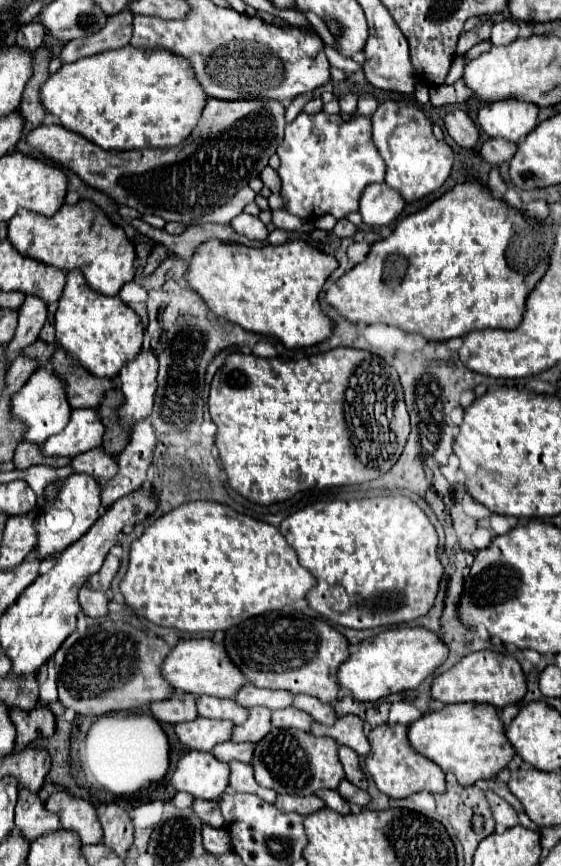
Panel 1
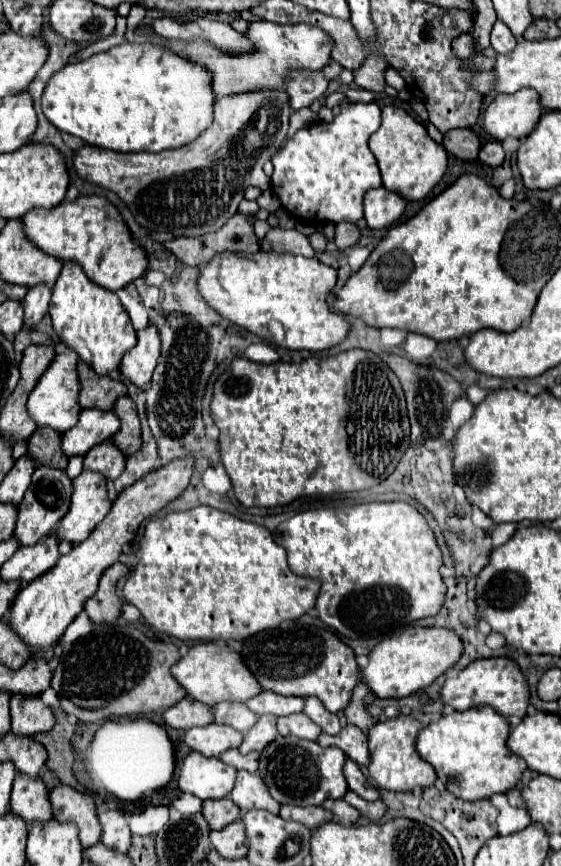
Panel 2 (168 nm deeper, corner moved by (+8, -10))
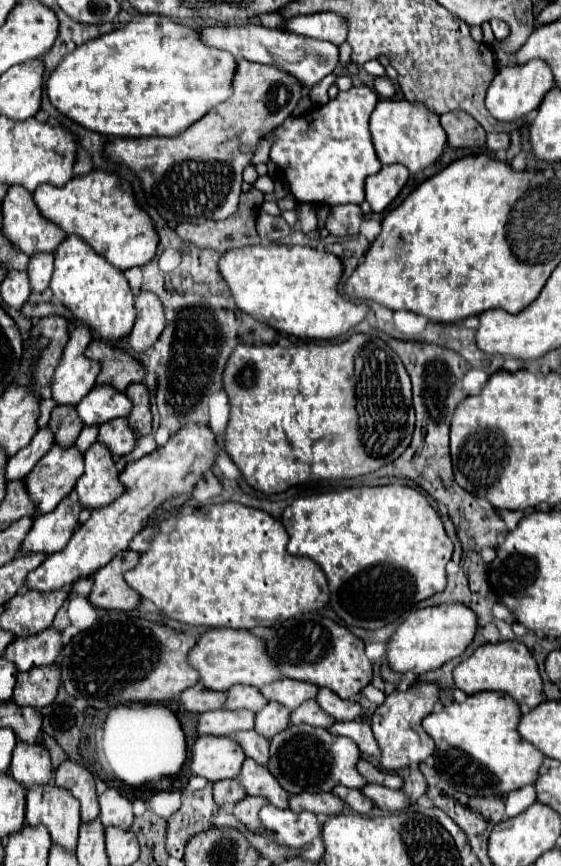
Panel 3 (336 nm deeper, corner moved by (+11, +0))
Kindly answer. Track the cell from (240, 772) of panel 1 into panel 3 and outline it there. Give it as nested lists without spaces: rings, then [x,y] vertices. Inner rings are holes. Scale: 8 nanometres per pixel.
[[[247,758],[243,762],[239,780],[245,786],[249,796],[263,796],[277,808],[287,808],[289,806],[287,790],[283,790],[279,786],[279,782],[269,774],[269,770],[265,766],[253,762],[251,758]]]

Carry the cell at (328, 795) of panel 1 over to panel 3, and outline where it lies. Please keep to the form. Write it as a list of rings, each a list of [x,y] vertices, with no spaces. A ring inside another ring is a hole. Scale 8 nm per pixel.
[[[335,786],[333,792],[335,792],[345,804],[349,804],[355,812],[359,812],[359,814],[369,814],[369,812],[375,808],[373,802],[369,802],[369,798],[365,798],[365,794],[361,794],[361,790],[345,788],[345,786]]]

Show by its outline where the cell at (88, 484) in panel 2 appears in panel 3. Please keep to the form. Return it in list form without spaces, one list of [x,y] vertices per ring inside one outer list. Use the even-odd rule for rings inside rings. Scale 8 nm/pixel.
[[[95,442],[85,452],[85,472],[77,480],[75,492],[79,502],[87,502],[87,508],[93,510],[107,506],[121,492],[125,492],[113,454],[109,454],[109,450],[105,450],[105,446],[101,446],[99,442]]]

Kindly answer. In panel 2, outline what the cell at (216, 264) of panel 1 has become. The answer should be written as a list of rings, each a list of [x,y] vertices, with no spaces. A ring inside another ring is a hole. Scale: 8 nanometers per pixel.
[[[222,252],[216,254],[208,264],[200,268],[198,294],[214,308],[222,318],[232,324],[264,338],[265,341],[288,350],[324,350],[336,346],[348,334],[348,322],[344,316],[332,314],[326,306],[326,296],[336,284],[336,270],[322,264],[318,258],[306,258],[302,254],[288,252],[256,252],[256,254],[236,254]]]

